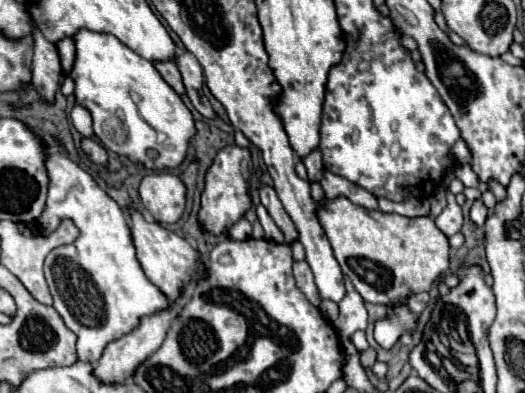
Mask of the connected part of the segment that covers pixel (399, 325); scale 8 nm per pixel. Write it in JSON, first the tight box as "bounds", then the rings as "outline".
{"bounds":[373,304,417,350],"outline":[[[397,304],[391,306],[387,314],[375,322],[373,336],[381,348],[389,350],[397,344],[397,340],[405,332],[415,332],[415,328],[417,328],[417,316],[409,310],[407,304]]]}

